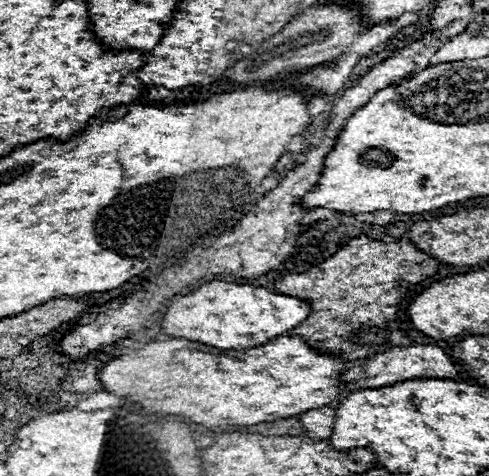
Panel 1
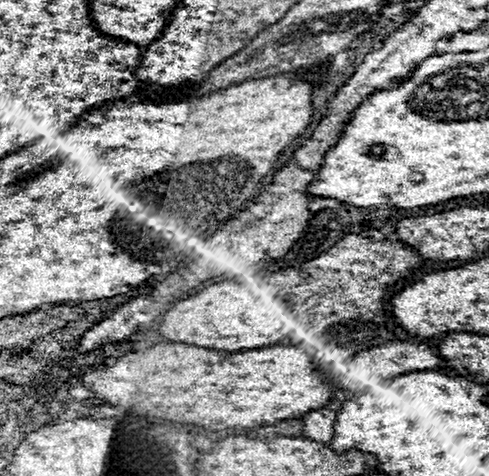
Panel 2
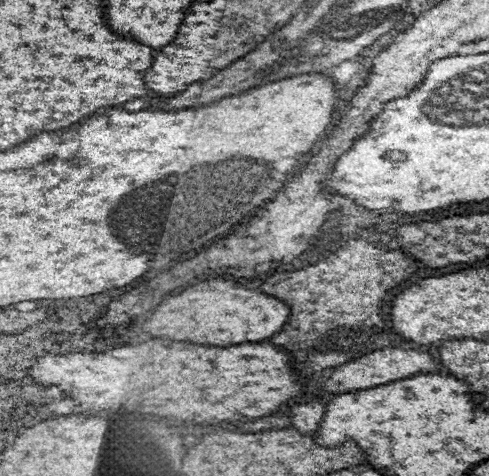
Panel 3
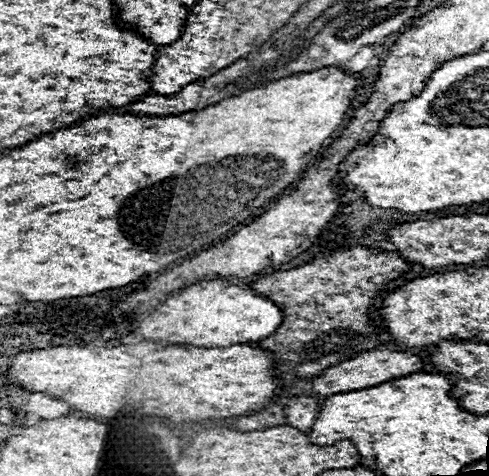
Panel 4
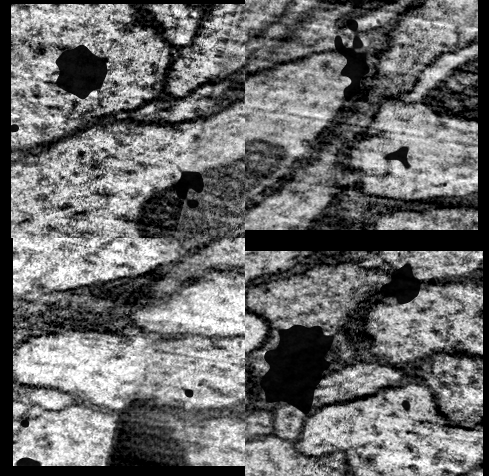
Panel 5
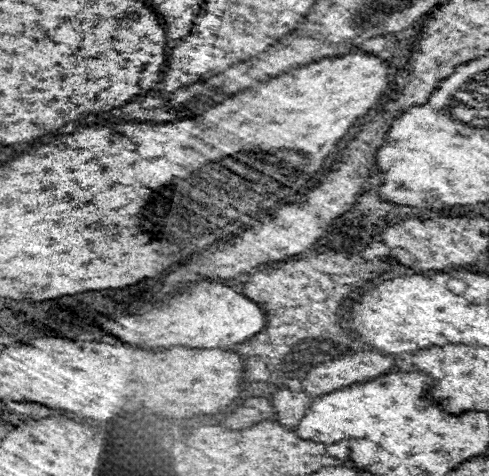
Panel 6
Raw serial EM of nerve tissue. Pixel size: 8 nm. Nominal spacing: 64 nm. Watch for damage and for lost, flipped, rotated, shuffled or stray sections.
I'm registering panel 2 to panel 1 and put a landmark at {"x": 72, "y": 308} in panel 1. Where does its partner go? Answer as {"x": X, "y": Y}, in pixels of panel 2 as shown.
{"x": 78, "y": 313}

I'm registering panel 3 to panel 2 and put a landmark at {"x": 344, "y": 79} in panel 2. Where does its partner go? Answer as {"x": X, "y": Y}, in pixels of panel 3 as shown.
{"x": 350, "y": 84}

